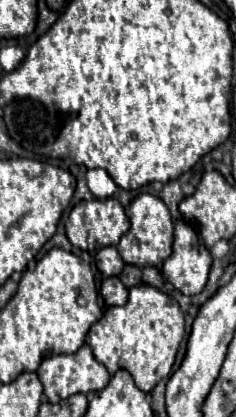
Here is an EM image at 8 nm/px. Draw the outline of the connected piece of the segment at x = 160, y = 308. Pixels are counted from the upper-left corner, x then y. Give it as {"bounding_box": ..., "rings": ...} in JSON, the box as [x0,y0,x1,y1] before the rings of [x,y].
{"bounding_box":[88,284,184,392],"rings":[[[142,284],[130,290],[130,298],[124,306],[108,308],[90,328],[88,346],[92,348],[94,358],[104,364],[112,376],[118,370],[126,370],[142,392],[150,392],[160,380],[170,376],[182,338],[184,316],[178,302],[164,292]]]}

